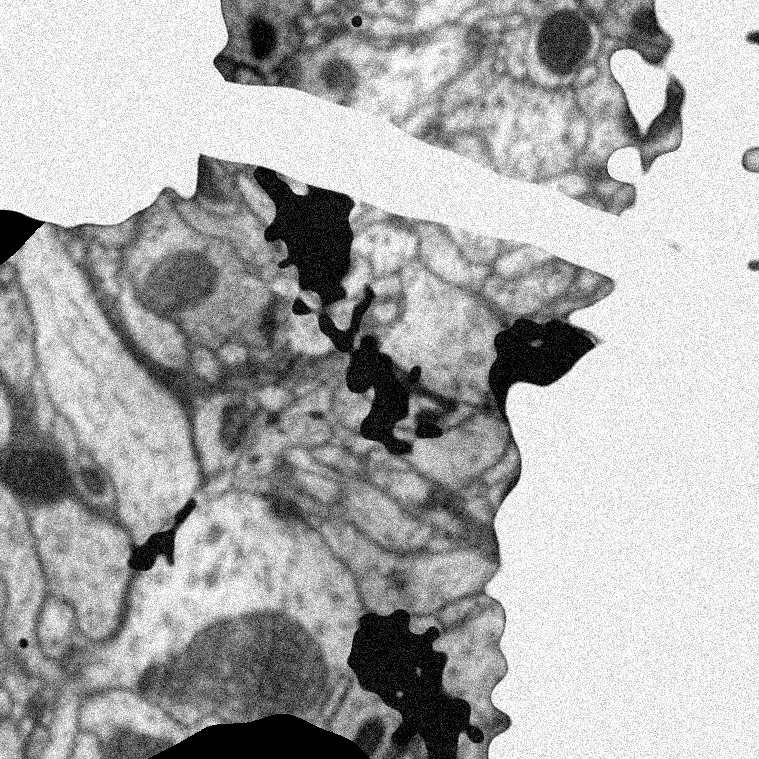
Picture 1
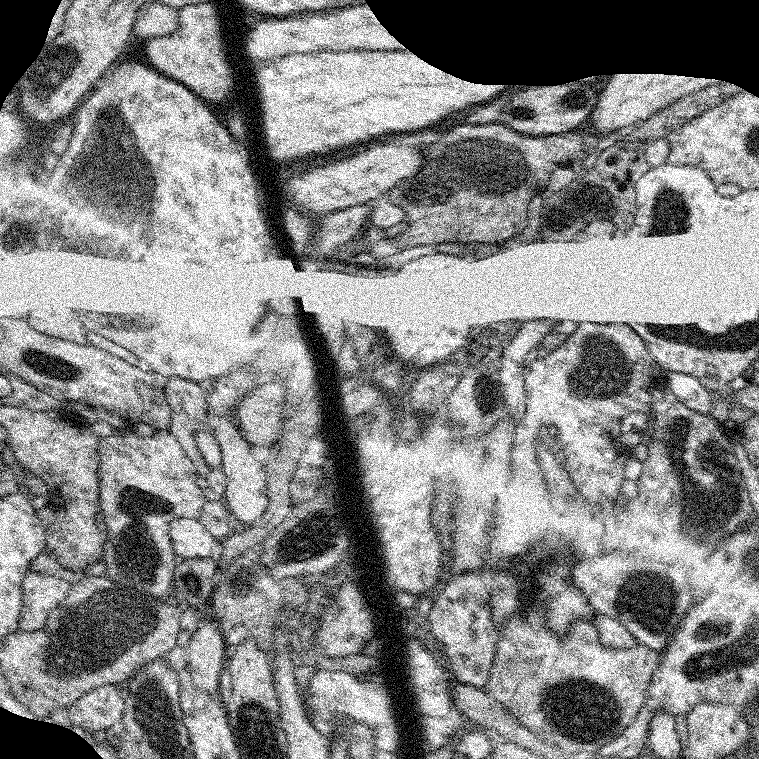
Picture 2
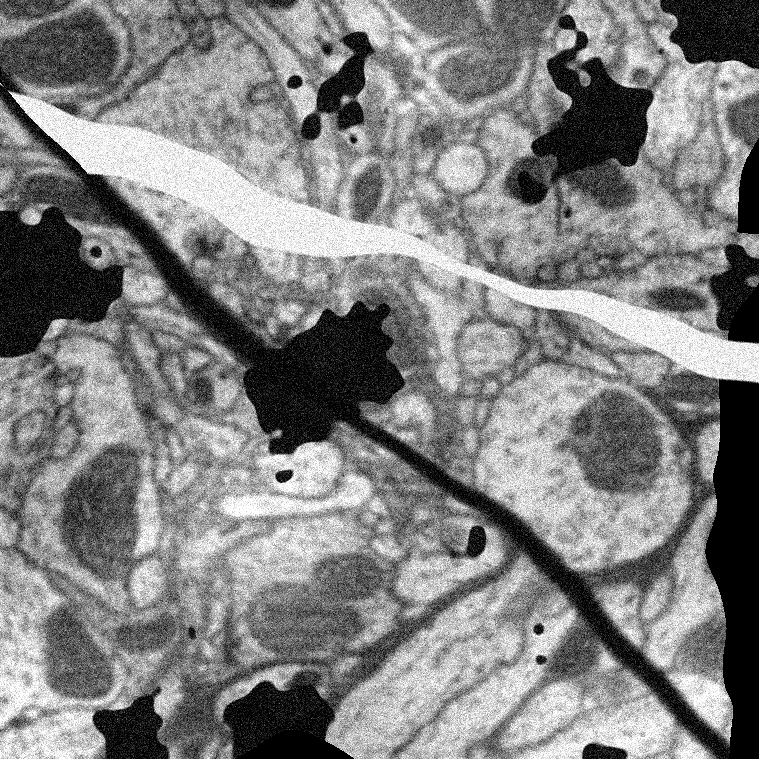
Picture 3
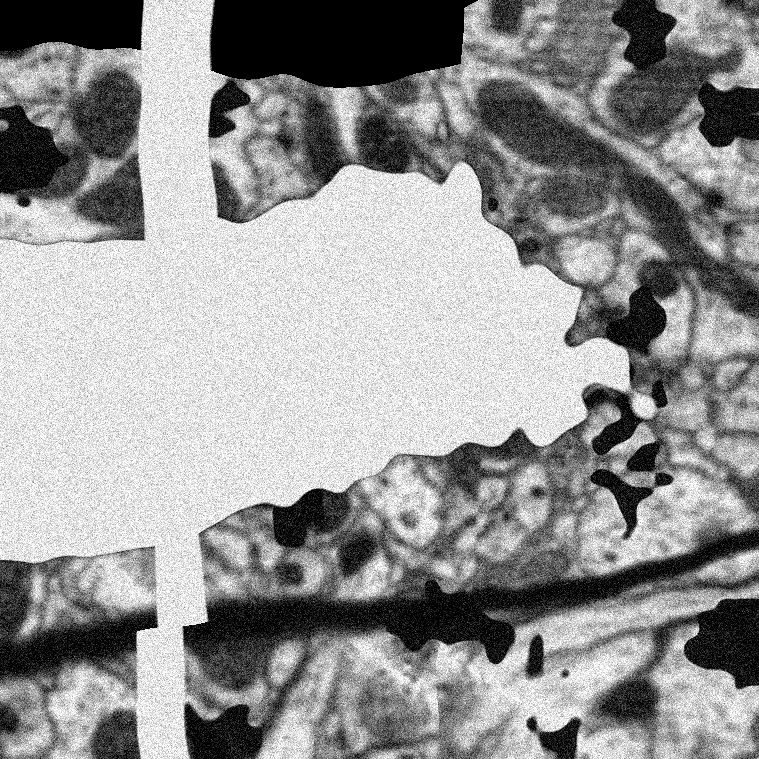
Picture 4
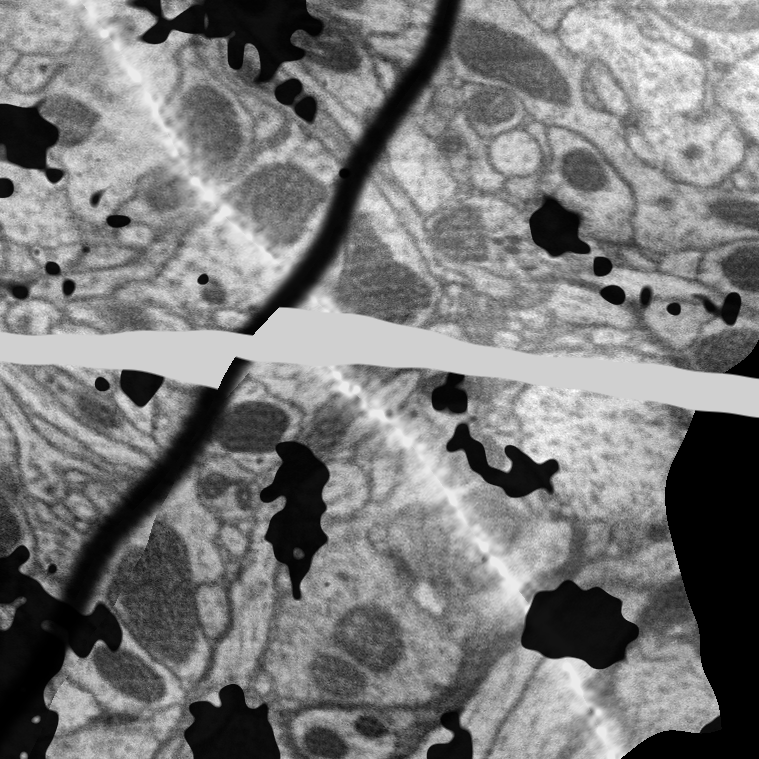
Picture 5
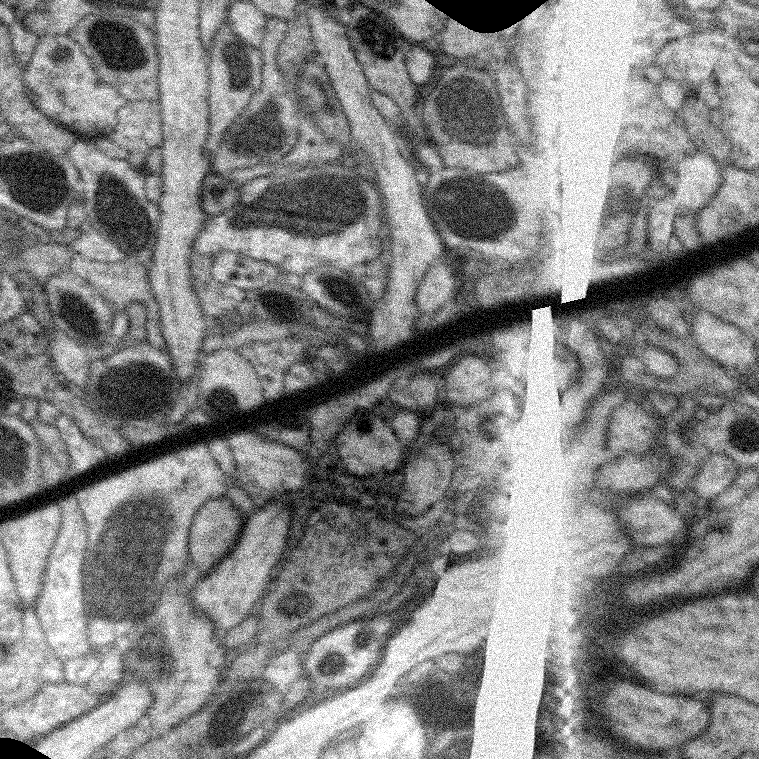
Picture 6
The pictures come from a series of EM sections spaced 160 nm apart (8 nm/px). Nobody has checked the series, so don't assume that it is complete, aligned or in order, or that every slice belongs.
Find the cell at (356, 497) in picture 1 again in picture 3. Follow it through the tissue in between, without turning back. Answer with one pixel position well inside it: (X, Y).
(483, 350)

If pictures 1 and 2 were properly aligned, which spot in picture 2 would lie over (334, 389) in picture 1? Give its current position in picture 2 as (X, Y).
(349, 362)

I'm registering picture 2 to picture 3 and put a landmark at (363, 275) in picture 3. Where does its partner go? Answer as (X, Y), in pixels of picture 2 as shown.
(312, 530)

